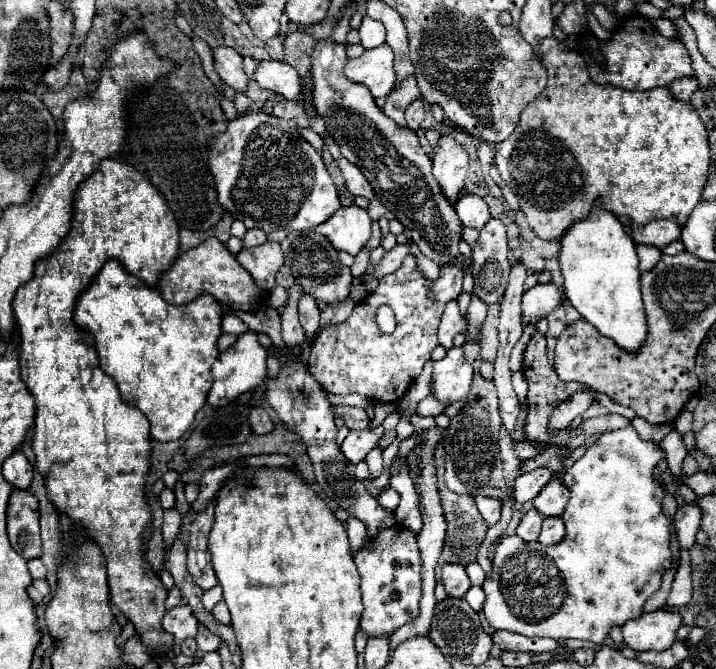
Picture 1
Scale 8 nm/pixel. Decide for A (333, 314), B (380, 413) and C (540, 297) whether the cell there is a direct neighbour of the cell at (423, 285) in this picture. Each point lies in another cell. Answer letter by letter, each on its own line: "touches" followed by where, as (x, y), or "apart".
A: touches (342, 321)
B: touches (385, 402)
C: apart

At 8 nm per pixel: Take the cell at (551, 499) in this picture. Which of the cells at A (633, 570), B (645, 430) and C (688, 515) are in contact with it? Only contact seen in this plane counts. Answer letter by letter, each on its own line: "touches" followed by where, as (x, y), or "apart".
A: touches (568, 499)
B: apart
C: apart

